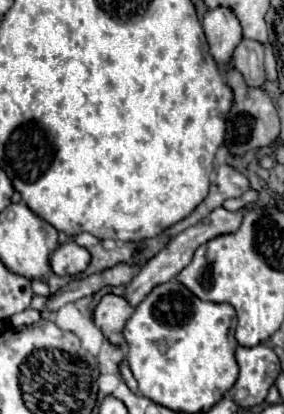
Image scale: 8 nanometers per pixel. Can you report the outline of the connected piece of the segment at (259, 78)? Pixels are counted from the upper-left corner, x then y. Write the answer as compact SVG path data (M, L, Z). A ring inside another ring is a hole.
M243 40L233 54L235 70L239 70L245 82L253 88L263 86L265 82L265 68L263 68L263 46L253 40Z

